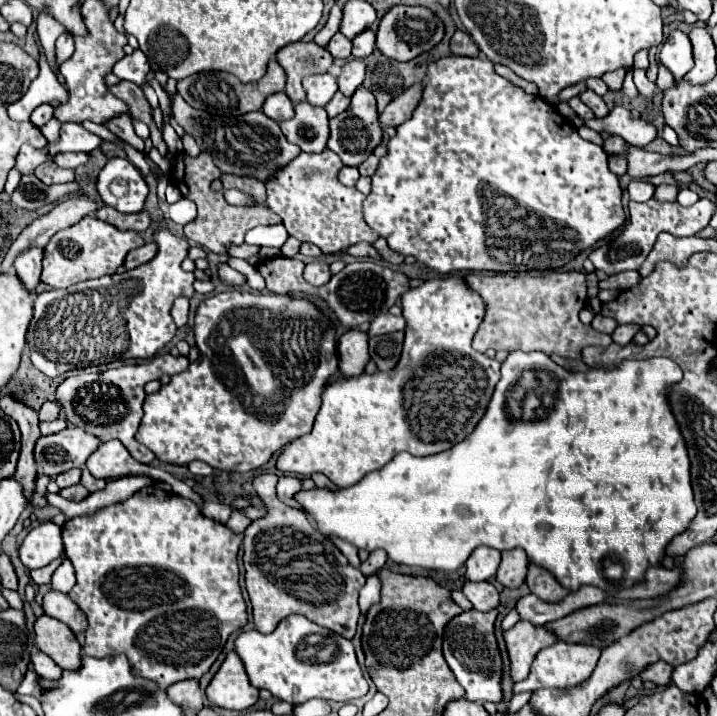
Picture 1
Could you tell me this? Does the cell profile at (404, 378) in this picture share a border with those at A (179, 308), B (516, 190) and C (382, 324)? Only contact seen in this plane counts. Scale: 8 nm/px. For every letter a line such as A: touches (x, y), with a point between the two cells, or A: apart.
A: apart
B: touches (452, 273)
C: touches (405, 321)

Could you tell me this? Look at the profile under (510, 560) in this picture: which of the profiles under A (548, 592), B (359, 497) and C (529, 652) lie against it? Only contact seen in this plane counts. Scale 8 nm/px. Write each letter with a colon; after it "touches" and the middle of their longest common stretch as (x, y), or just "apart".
A: touches (526, 574)
B: touches (520, 548)
C: apart

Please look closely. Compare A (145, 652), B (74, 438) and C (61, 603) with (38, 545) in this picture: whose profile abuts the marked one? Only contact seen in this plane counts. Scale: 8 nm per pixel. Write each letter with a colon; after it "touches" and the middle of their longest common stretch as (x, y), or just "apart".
A: touches (62, 541)
B: apart
C: apart

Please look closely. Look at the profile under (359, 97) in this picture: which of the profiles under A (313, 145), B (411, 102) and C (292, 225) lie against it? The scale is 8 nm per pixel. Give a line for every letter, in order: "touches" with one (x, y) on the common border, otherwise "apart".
A: touches (329, 132)
B: touches (378, 120)
C: touches (336, 154)

